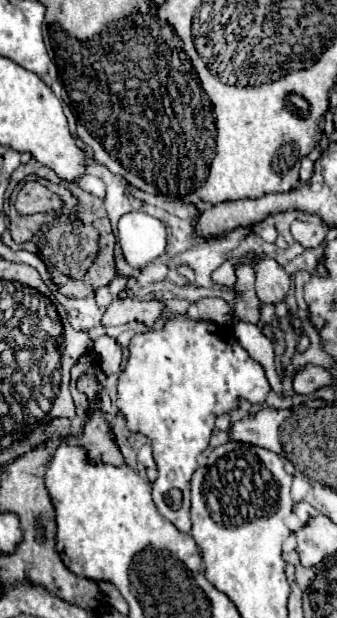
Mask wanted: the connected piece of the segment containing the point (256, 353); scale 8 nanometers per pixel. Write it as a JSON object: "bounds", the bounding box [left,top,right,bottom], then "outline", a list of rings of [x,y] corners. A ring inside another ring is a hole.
{"bounds":[234,322,282,392],"outline":[[[238,322],[234,326],[234,334],[238,338],[238,342],[244,346],[244,350],[256,360],[262,364],[262,368],[266,370],[266,378],[272,386],[274,392],[282,392],[282,384],[280,384],[280,378],[274,370],[274,350],[272,350],[272,344],[270,340],[262,334],[262,330],[256,326],[256,324],[246,324],[246,322]]]}

